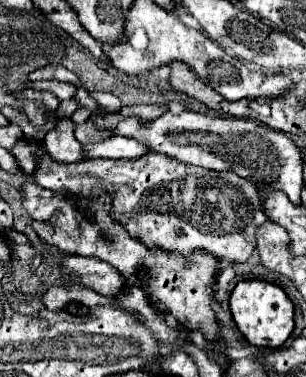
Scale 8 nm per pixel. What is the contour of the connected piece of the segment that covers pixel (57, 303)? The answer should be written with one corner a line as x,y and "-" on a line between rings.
48,287
42,295
42,301
48,309
62,309
66,303
72,301
72,295
66,287

